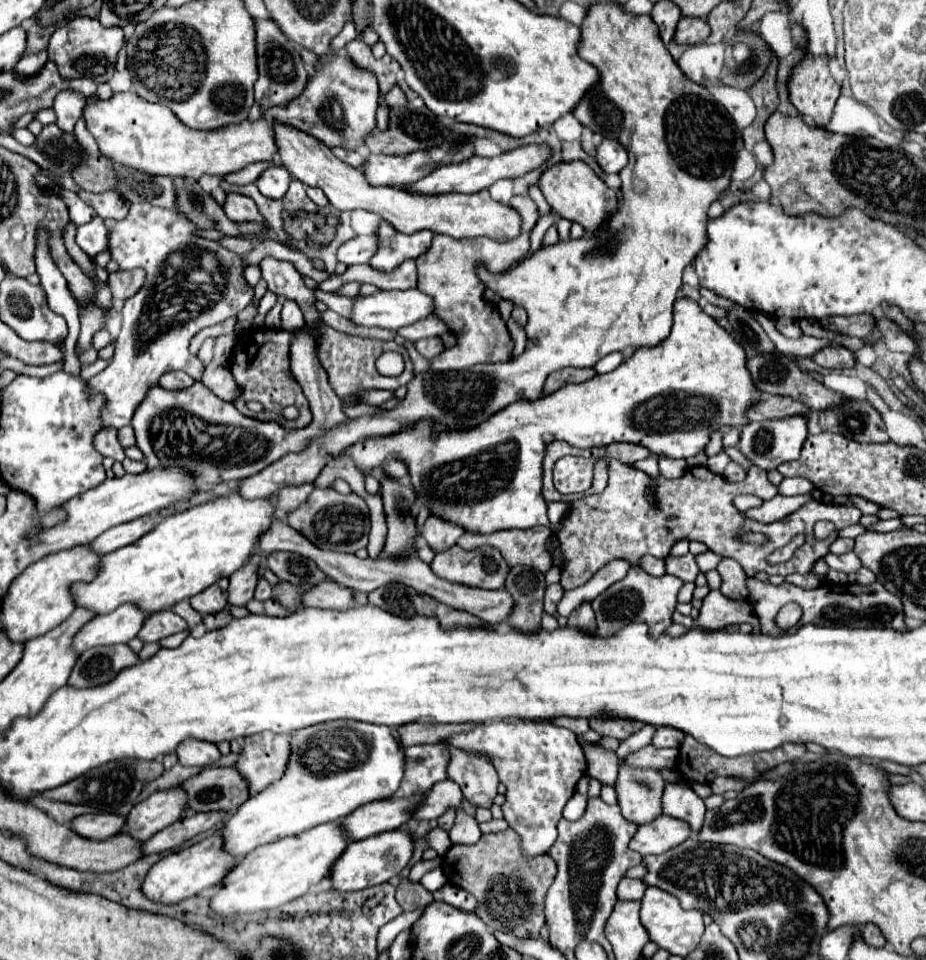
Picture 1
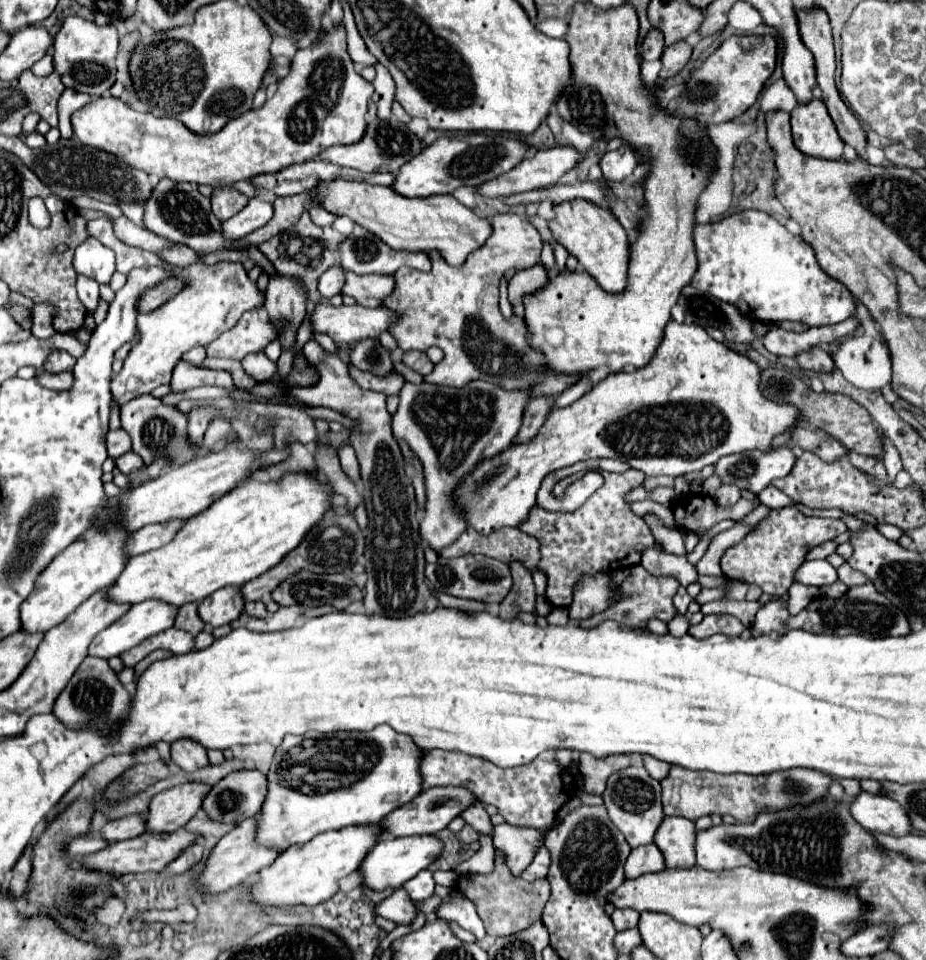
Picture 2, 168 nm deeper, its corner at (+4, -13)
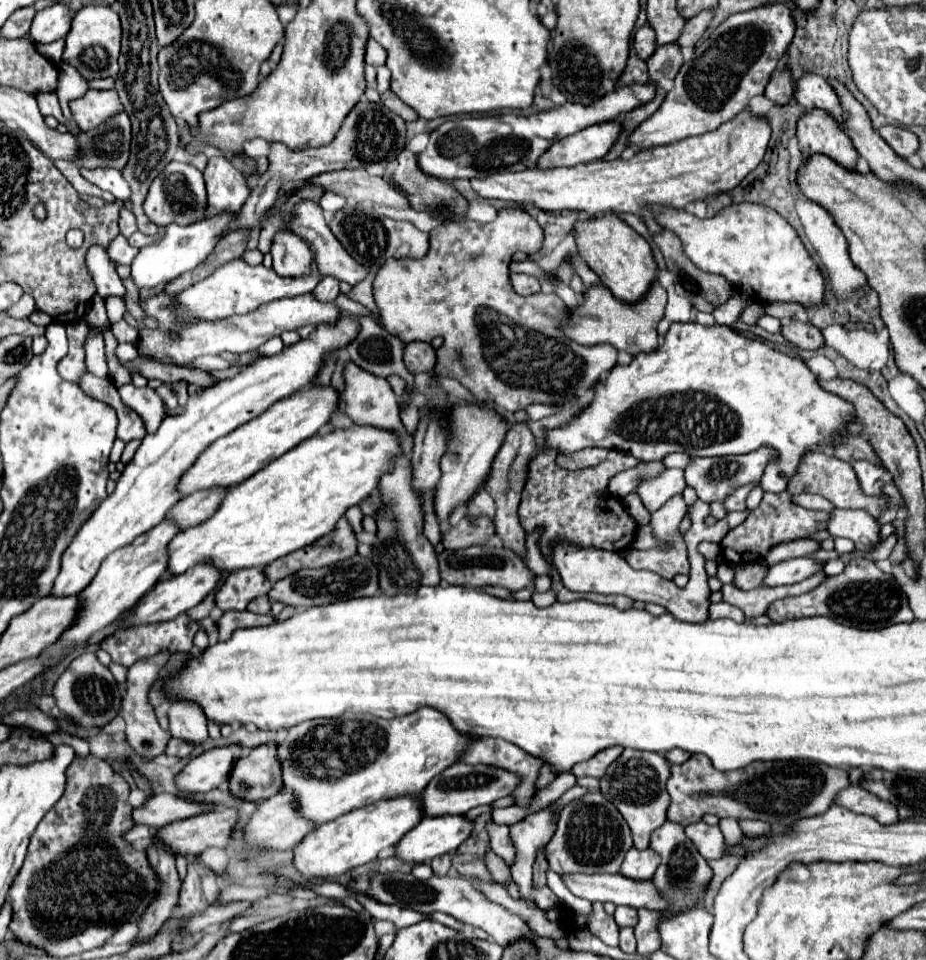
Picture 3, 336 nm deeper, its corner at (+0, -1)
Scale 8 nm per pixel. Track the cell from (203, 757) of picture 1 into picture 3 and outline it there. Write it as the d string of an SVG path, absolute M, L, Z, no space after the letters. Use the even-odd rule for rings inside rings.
M175 703L169 707L169 731L173 737L201 743L207 739L205 713L195 703Z

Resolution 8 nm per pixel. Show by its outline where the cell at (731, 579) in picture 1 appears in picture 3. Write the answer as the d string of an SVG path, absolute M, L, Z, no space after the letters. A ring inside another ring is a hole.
M817 571L817 575L811 575L809 579L803 579L801 583L795 585L785 585L785 587L757 587L751 591L741 591L735 585L723 585L723 601L739 607L747 619L759 617L767 611L767 607L783 597L789 595L801 595L805 591L811 591L813 587L817 587L817 583L821 583L825 577L823 571Z

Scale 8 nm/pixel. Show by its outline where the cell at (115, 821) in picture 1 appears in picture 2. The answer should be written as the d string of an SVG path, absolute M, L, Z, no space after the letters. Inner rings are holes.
M129 815L125 819L109 821L101 829L101 839L105 839L107 843L113 843L113 841L123 841L123 839L133 839L141 833L145 833L145 817Z

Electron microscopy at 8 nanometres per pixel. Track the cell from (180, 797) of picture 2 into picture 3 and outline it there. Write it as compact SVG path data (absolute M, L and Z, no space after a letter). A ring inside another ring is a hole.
M241 745L209 749L185 765L185 769L175 779L177 787L185 793L199 793L221 787L227 783L229 771L233 769L233 763L241 755L243 755Z

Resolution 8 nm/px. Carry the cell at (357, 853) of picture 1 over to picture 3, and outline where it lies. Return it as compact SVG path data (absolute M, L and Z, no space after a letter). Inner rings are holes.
M465 815L423 817L421 823L397 843L397 857L413 863L431 863L433 857L457 851L459 845L469 839L473 825Z

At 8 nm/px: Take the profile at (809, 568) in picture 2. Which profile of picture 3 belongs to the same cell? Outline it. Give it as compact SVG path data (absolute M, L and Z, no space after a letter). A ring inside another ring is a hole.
M809 557L785 559L785 561L779 561L775 565L769 565L767 575L765 575L761 585L765 585L765 587L793 585L793 583L799 583L799 581L807 579L809 575L813 575L821 567L823 567L823 563L819 563L817 559L809 559Z

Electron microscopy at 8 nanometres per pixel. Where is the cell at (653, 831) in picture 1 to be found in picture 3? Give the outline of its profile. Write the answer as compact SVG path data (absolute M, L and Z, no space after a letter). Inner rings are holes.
M629 849L629 853L625 855L625 861L621 865L621 875L625 875L627 879L635 879L635 881L645 881L653 877L653 871L657 869L659 859L655 855L655 851L645 849L645 851L635 851Z

